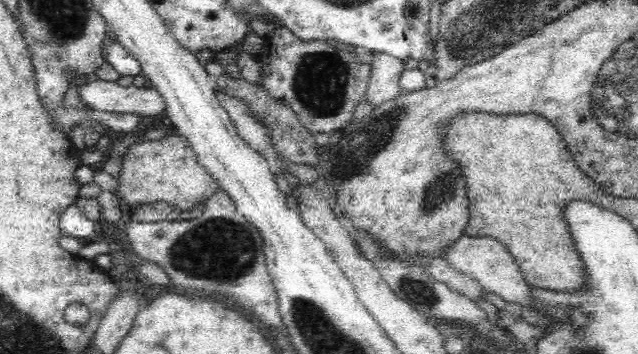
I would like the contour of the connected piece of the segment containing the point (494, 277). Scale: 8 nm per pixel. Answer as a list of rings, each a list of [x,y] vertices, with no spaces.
[[[465,234],[444,258],[455,270],[476,280],[487,292],[497,294],[507,302],[521,304],[526,300],[525,288],[530,286],[521,279],[521,271],[517,268],[512,254],[507,251],[507,246],[495,237],[471,237]]]

